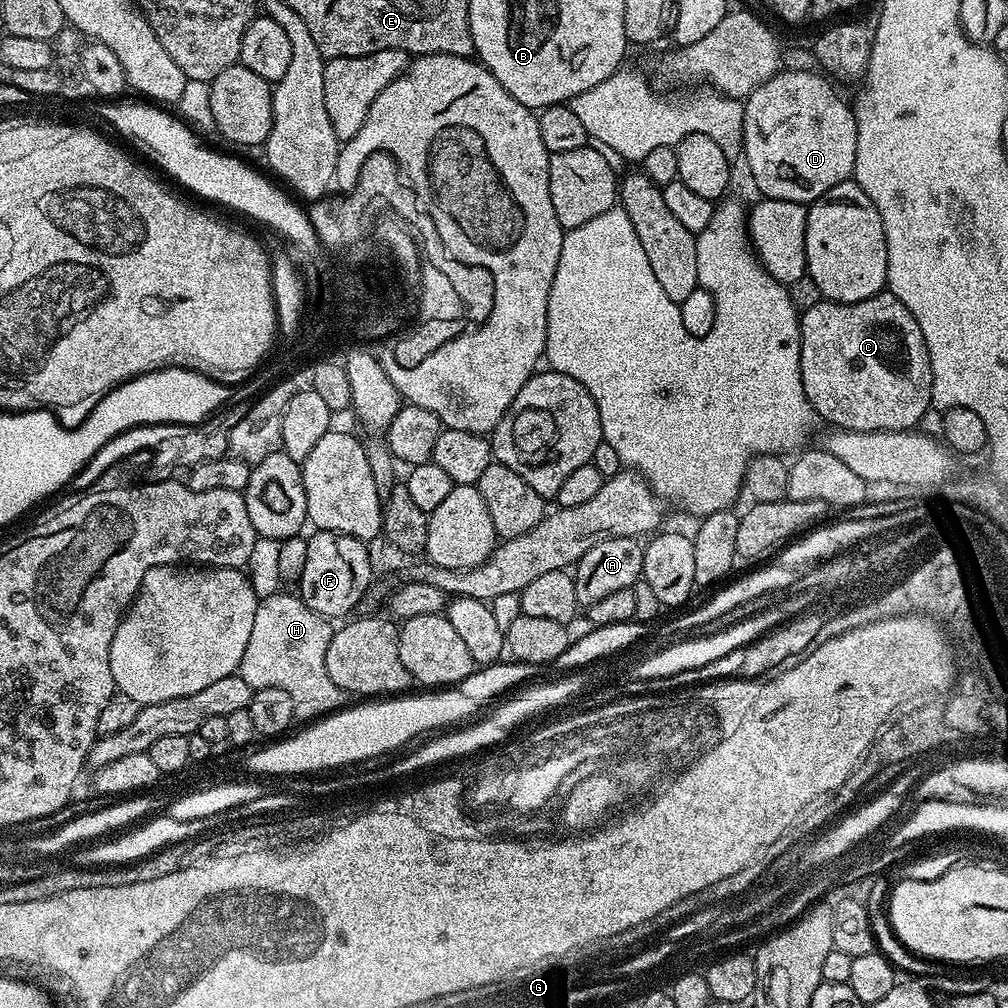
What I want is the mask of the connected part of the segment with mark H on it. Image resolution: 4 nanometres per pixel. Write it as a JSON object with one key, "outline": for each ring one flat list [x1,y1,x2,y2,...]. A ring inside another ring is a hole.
{"outline":[[279,590,256,605,254,630,250,630,250,642,246,642,238,674,254,690,286,690,294,701,297,721,312,722,343,709,346,694,334,686,334,682,330,682,330,674,326,674,326,650,333,631,334,624,329,617,310,610,299,595,292,593,291,596,286,590]]}

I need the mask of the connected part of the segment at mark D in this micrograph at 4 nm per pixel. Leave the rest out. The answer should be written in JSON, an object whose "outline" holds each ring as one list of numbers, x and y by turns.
{"outline":[[781,70,766,82,762,82,762,86,758,86,743,101,742,160,743,163,748,163,748,172,752,175,761,197,798,202,807,206,822,194,826,194,826,190,838,186,852,176,858,150,856,114,853,105,849,101,847,104,832,87,833,81,825,78,819,71]]}

